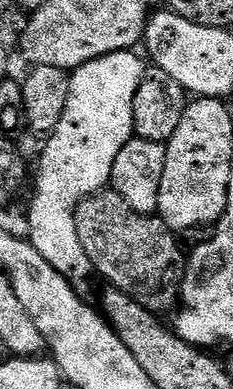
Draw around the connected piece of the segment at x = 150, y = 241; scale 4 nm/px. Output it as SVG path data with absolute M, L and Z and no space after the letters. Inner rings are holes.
M107 188L105 190L98 190L92 196L88 196L76 208L76 233L80 236L80 244L84 244L84 252L88 252L88 260L91 267L100 277L107 278L105 281L109 285L115 286L120 292L128 292L128 296L132 296L132 300L144 304L144 308L149 310L163 312L162 310L171 309L170 311L173 311L175 309L176 303L180 298L180 272L185 271L186 258L184 257L184 250L180 245L179 239L162 223L161 218L152 214L141 214L132 208L128 208L128 204L124 204L122 197L113 188Z

